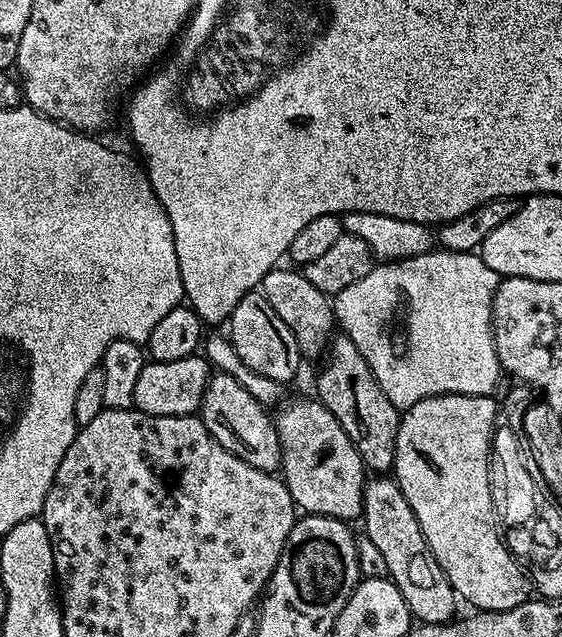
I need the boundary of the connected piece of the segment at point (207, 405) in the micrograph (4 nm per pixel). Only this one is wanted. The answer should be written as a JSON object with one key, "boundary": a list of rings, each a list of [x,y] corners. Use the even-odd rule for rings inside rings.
{"boundary":[[[216,371],[209,376],[198,416],[206,431],[210,431],[226,451],[238,455],[238,459],[250,463],[250,467],[270,474],[280,469],[280,440],[273,414],[230,374]]]}

